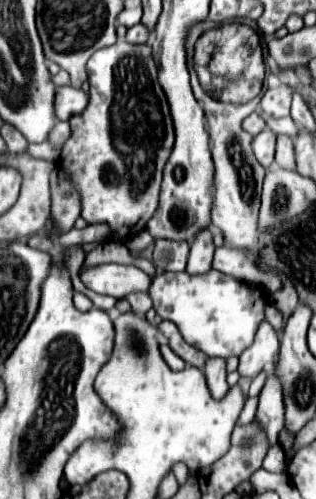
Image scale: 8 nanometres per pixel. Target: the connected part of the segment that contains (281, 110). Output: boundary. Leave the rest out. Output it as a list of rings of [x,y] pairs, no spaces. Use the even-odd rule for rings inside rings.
[[[289,86],[269,88],[261,98],[261,108],[271,118],[289,116],[289,106],[291,106],[291,88]]]

